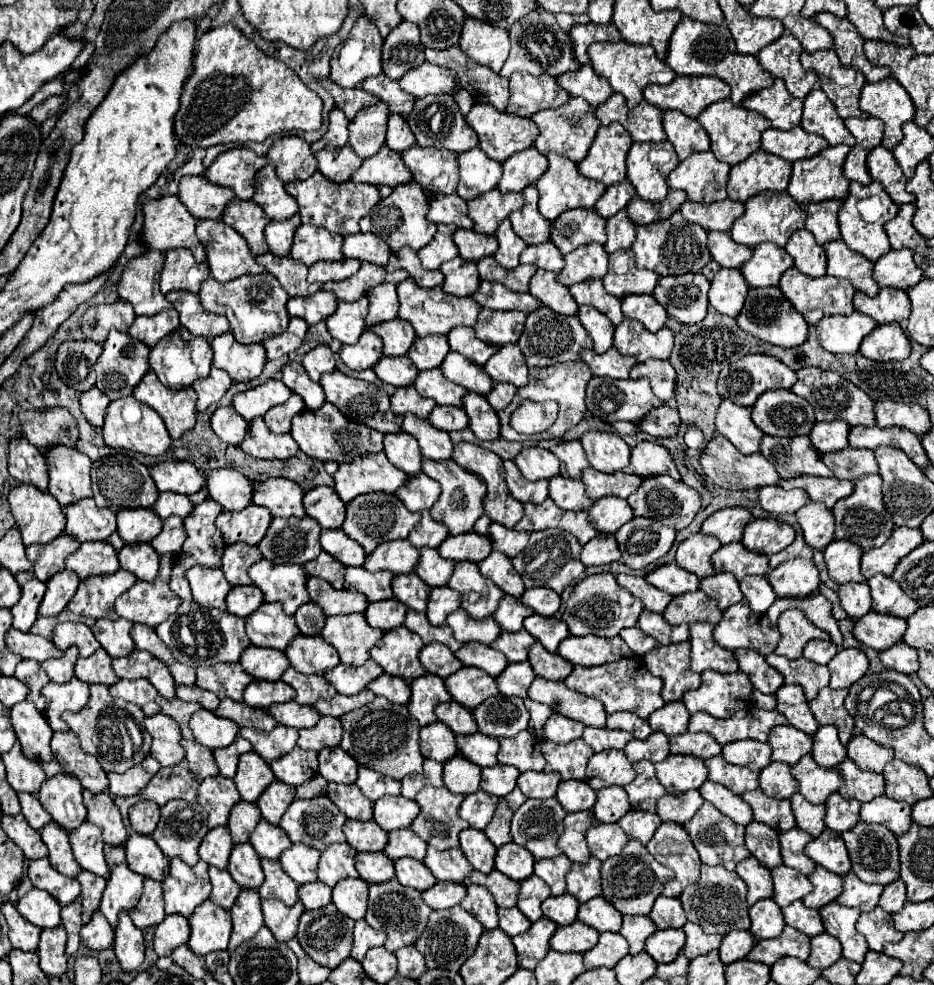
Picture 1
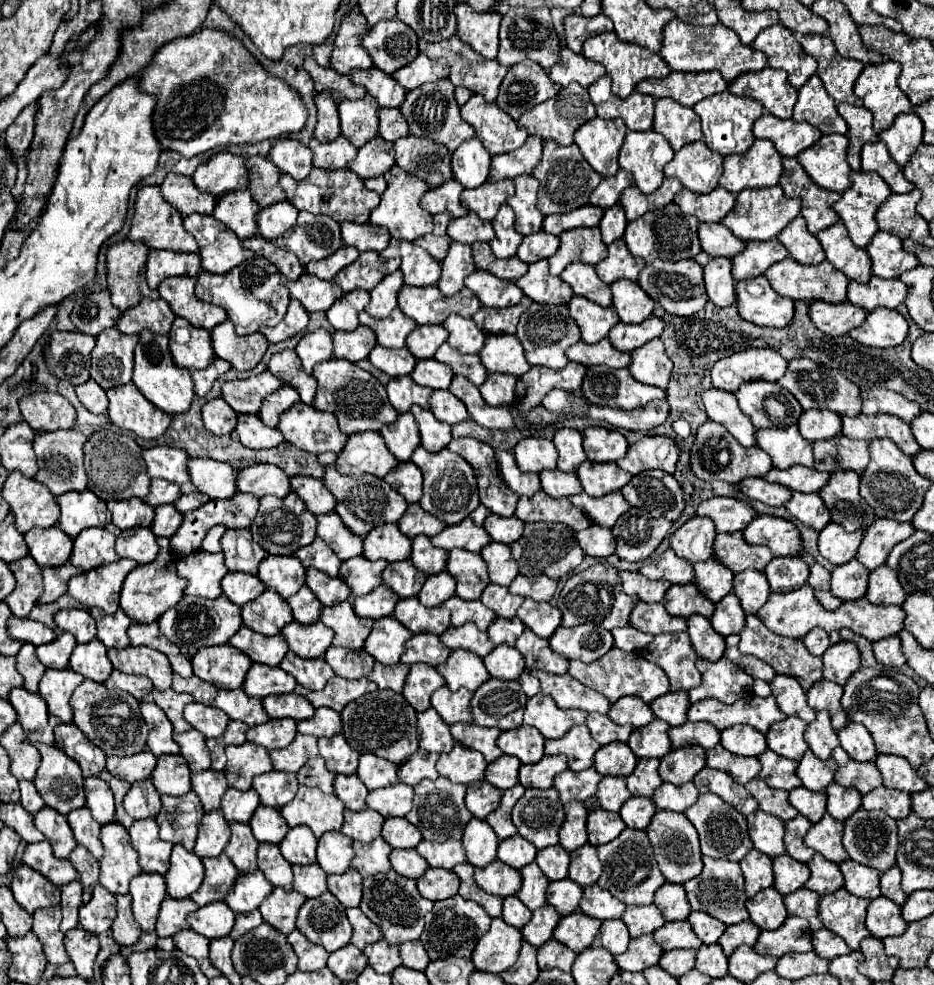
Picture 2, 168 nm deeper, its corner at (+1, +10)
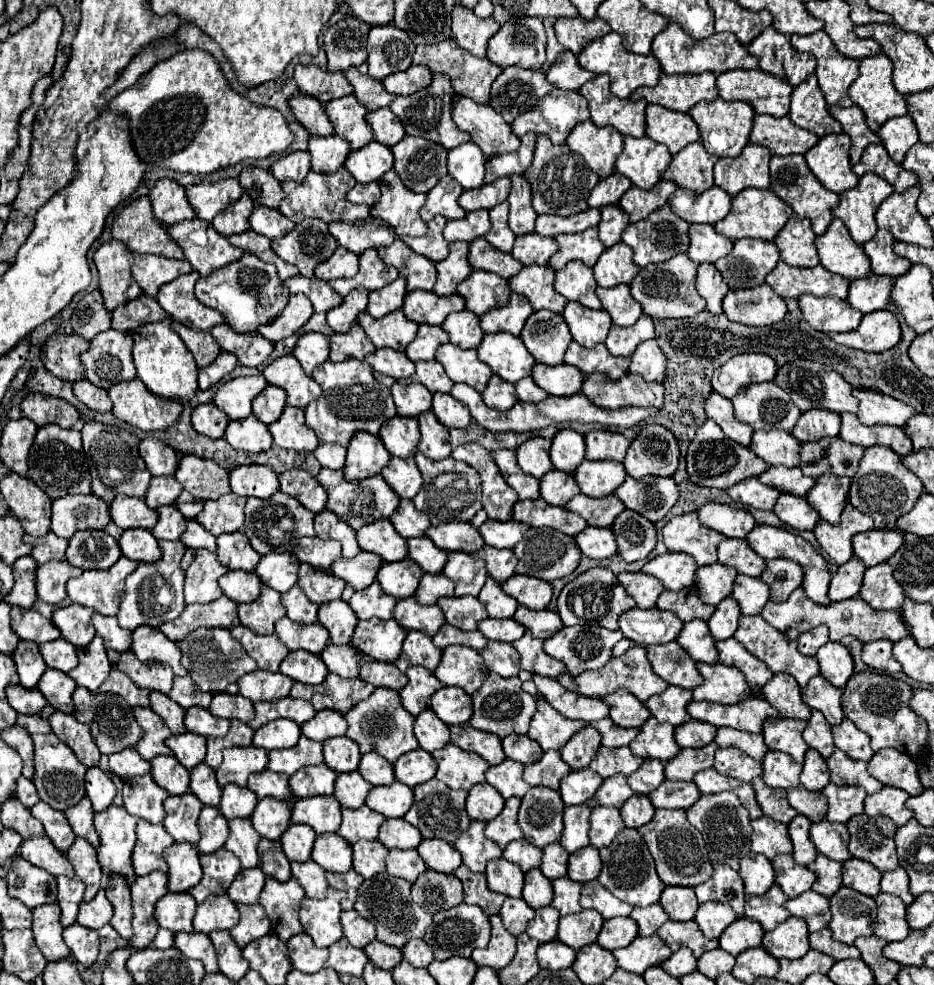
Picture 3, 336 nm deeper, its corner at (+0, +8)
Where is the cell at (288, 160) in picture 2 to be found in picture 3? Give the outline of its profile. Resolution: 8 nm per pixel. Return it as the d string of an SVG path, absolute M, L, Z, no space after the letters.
M290 152L286 156L280 156L272 164L272 174L282 180L304 180L304 176L310 172L310 154L308 152Z

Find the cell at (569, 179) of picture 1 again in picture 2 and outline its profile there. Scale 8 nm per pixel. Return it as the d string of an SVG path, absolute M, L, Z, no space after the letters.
M543 140L543 158L533 170L533 178L539 180L539 200L537 208L545 216L549 214L561 214L577 210L585 204L589 204L591 192L599 186L601 176L587 164L587 160L581 156L579 148L575 144L559 146L555 140Z

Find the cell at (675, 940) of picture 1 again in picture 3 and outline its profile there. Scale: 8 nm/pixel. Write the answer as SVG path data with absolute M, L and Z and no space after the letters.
M668 920L660 930L658 930L658 936L672 948L672 952L676 952L678 948L686 946L694 952L696 958L700 958L704 952L708 950L714 950L718 948L718 942L716 940L708 940L698 924L694 920L688 920L688 922L672 922Z

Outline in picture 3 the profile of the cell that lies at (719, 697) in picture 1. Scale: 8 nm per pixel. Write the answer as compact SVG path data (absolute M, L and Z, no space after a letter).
M720 662L716 664L696 664L704 682L694 690L694 700L708 700L718 704L738 704L742 696L748 692L748 682L744 674L736 668L728 668Z

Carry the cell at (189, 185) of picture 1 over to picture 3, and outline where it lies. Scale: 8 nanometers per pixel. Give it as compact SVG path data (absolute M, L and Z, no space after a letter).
M170 178L158 180L148 196L152 200L156 218L168 226L178 224L180 220L196 218L196 210L188 202L184 186L180 186L178 182L174 182Z

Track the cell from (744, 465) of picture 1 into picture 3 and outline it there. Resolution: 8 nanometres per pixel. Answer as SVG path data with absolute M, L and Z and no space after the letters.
M706 420L698 428L694 440L690 442L688 456L686 456L686 466L688 466L690 480L694 484L704 486L704 488L722 488L722 490L730 488L732 484L736 484L740 480L746 480L746 478L752 478L752 476L760 476L768 468L768 464L762 458L758 458L750 448L730 440L722 432L722 428L716 422L712 422L712 420Z

